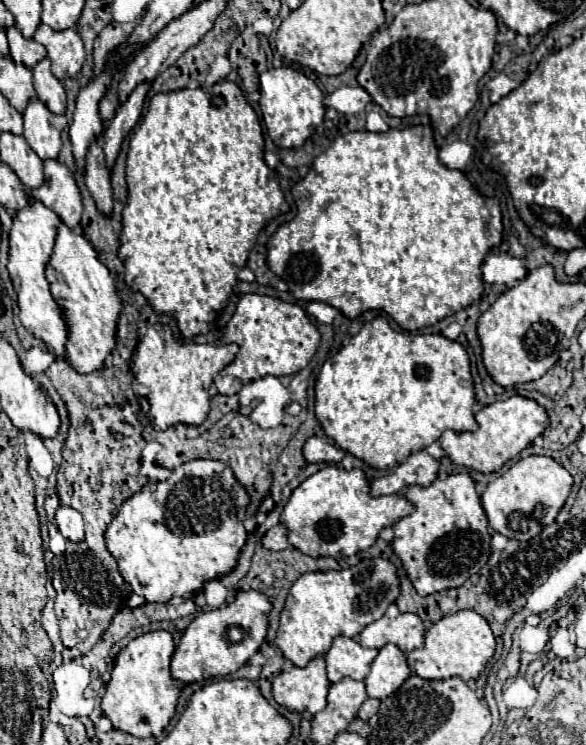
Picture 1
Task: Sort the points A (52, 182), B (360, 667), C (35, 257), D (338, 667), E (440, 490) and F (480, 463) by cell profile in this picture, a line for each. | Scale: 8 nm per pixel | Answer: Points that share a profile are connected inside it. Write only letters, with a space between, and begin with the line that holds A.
A
B D
C
E
F

